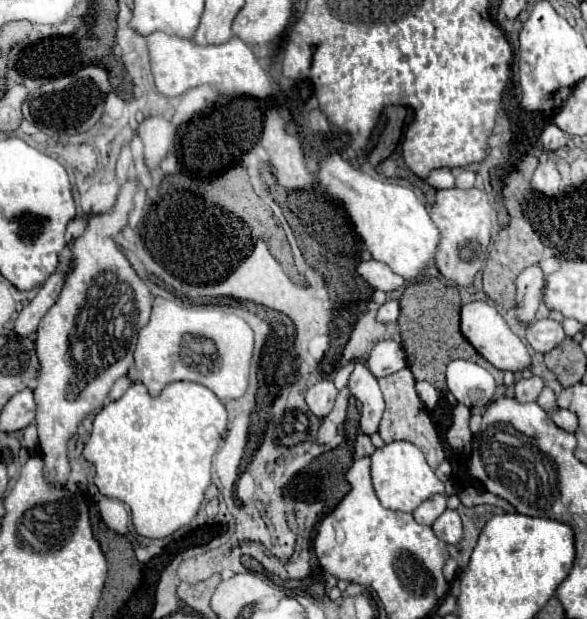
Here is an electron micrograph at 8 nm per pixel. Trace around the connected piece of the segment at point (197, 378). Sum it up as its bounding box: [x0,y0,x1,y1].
[128,296,254,402]

